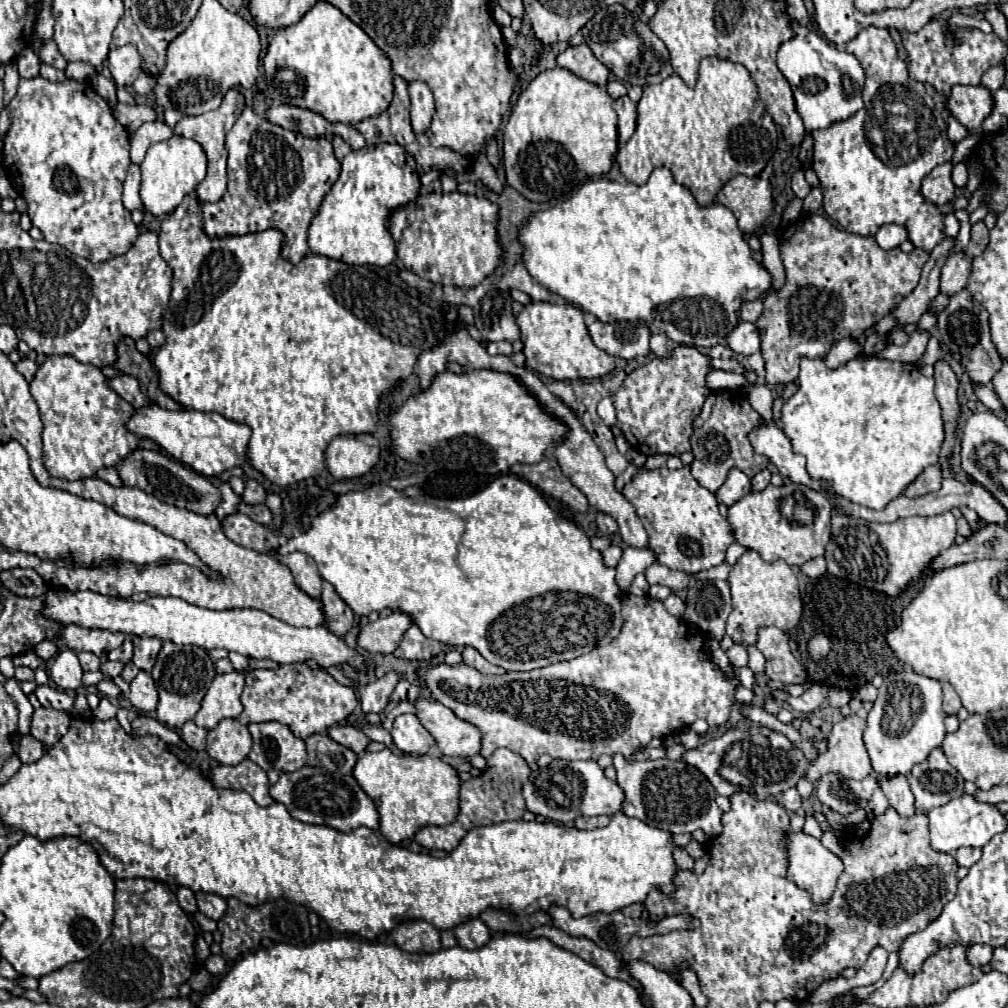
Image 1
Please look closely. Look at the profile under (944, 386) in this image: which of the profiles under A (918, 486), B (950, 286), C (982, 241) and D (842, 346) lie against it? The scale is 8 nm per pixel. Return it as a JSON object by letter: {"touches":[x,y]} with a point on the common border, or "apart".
{"A":{"touches":[941,470]},"B":"apart","C":"apart","D":"apart"}

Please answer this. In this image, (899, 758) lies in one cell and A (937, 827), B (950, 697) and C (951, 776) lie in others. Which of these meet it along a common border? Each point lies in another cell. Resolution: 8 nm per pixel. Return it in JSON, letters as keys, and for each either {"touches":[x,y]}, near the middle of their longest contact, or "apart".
{"A":"apart","B":{"touches":[941,700]},"C":{"touches":[924,761]}}

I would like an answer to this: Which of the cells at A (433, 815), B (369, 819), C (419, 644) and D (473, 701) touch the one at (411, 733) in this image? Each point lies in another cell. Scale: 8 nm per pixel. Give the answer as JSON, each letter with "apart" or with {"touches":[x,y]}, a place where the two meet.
{"A":{"touches":[417,755]},"B":"apart","C":"apart","D":"apart"}

